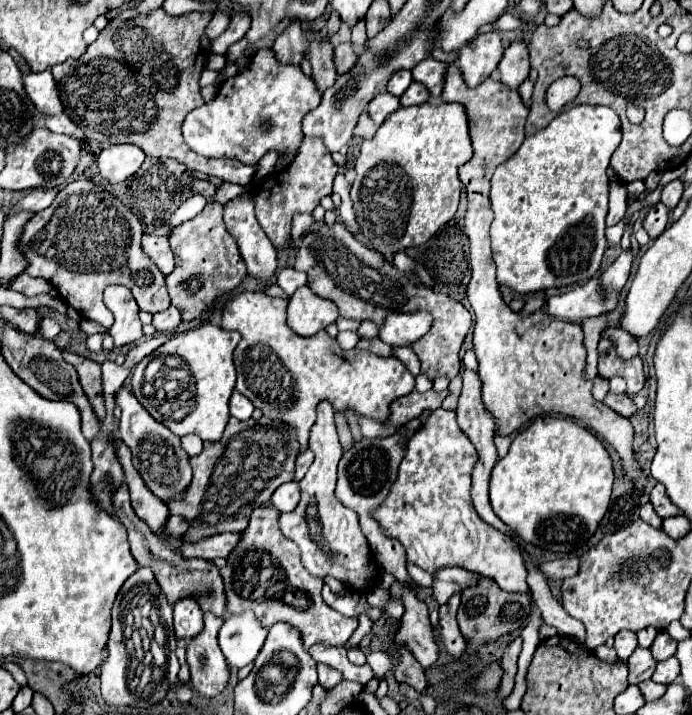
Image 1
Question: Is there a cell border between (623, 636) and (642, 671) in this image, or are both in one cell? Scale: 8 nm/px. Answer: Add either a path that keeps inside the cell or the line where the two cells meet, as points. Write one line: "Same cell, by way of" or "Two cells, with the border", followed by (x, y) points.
Two cells, with the border (627, 662), (627, 660), (630, 658), (630, 655), (632, 655), (632, 653), (634, 653), (634, 651), (639, 646)

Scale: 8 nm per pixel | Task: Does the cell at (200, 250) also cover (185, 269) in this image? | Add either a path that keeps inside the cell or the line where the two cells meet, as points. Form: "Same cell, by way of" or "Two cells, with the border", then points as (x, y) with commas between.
Same cell, by way of (195, 260)

